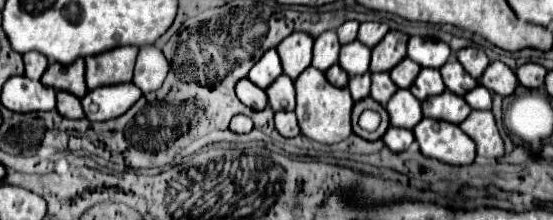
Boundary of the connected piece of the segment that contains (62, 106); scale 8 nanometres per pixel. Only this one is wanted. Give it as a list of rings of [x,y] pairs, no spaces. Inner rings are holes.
[[[63,90],[57,92],[57,112],[65,118],[83,118],[83,108],[81,108],[79,98]]]

